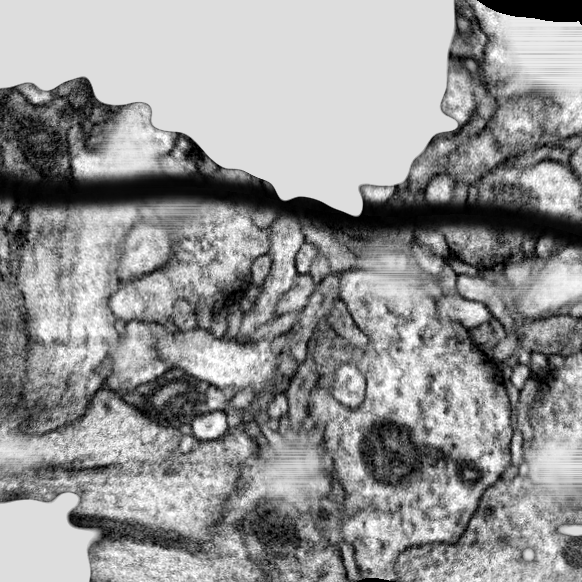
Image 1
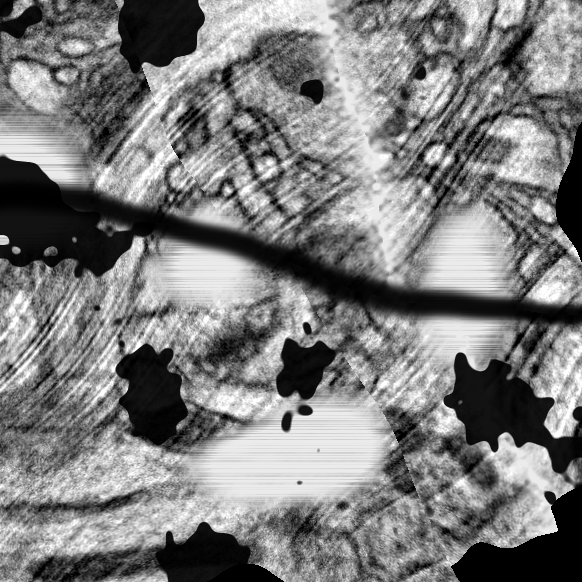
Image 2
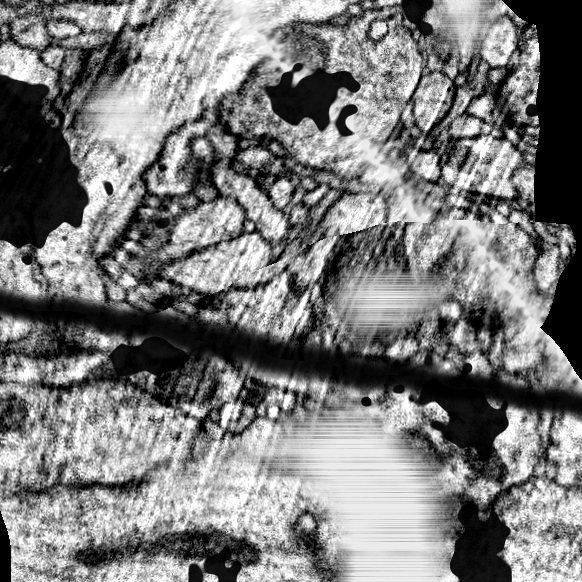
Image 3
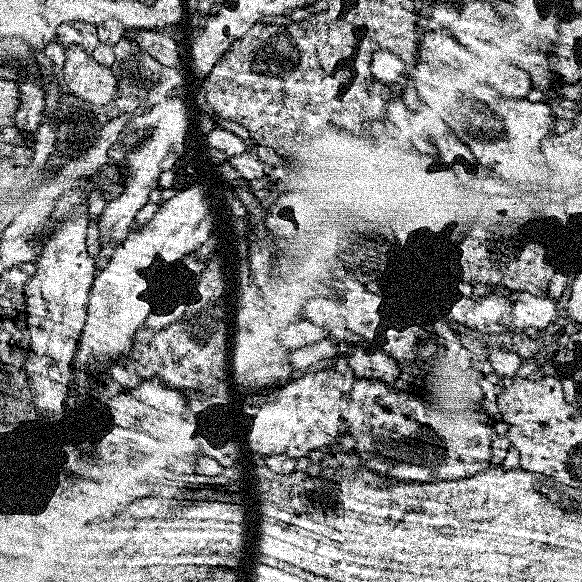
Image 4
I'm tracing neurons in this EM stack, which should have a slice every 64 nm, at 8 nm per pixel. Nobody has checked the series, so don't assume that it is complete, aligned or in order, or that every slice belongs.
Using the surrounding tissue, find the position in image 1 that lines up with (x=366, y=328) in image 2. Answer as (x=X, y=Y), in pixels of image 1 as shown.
(x=350, y=327)

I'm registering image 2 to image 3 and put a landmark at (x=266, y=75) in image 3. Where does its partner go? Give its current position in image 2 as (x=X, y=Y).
(x=269, y=56)

